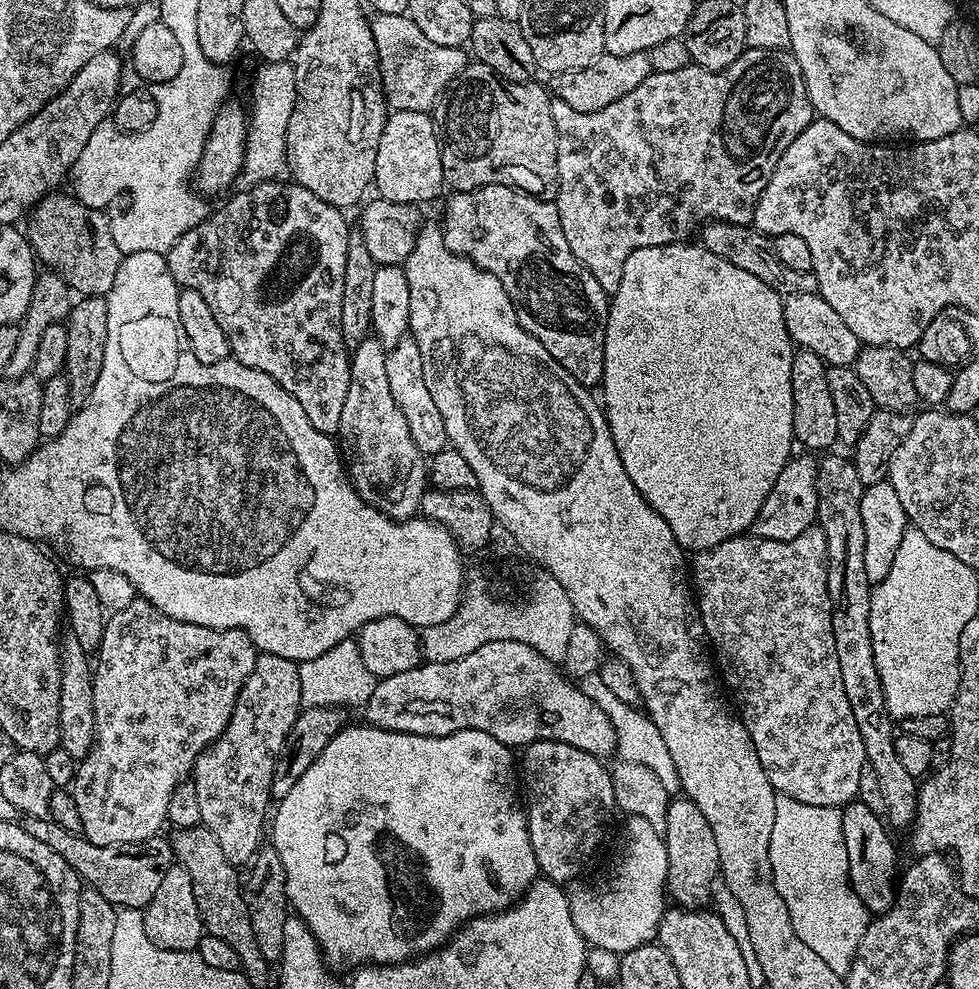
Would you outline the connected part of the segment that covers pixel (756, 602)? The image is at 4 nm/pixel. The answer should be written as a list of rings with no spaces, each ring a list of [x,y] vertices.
[[[819,526],[802,530],[802,534],[798,534],[798,538],[790,538],[786,542],[741,534],[732,536],[726,542],[708,548],[705,552],[695,553],[693,560],[696,561],[691,561],[690,564],[690,580],[694,585],[694,596],[698,601],[700,620],[704,623],[704,635],[714,653],[715,667],[730,696],[730,691],[732,691],[731,699],[734,704],[734,699],[736,699],[735,707],[738,709],[740,721],[746,726],[746,730],[754,742],[758,762],[762,762],[762,766],[766,770],[766,778],[770,778],[770,786],[779,795],[789,796],[798,802],[806,802],[806,806],[843,809],[845,804],[851,804],[859,797],[860,779],[862,770],[866,767],[866,761],[862,734],[858,734],[858,722],[854,722],[854,710],[850,710],[850,702],[846,702],[846,686],[842,686],[842,670],[838,667],[838,650],[834,650],[834,630],[832,629],[834,596],[828,591],[826,534]]]

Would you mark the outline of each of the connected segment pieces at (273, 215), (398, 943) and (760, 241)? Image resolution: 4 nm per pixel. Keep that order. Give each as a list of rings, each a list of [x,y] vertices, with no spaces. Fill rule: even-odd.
[[[267,180],[261,184],[253,184],[243,189],[245,192],[236,192],[220,209],[209,211],[198,226],[186,230],[178,242],[167,252],[168,269],[181,288],[198,290],[202,298],[214,310],[214,318],[218,318],[218,326],[222,326],[222,332],[228,339],[228,351],[242,366],[250,366],[254,370],[262,370],[262,374],[270,374],[282,390],[289,392],[294,398],[298,398],[298,406],[306,410],[306,418],[310,418],[310,426],[314,430],[322,430],[329,434],[340,431],[342,422],[342,406],[346,403],[346,394],[350,390],[350,350],[342,338],[342,278],[346,275],[346,246],[350,225],[344,221],[345,213],[341,209],[322,202],[310,190],[295,182],[284,180]]]
[[[359,722],[353,726],[346,726],[334,738],[330,738],[330,746],[322,750],[322,754],[302,774],[297,784],[295,784],[290,794],[286,798],[278,801],[274,808],[274,815],[270,820],[270,846],[278,850],[278,858],[282,858],[282,870],[286,870],[286,894],[291,911],[303,920],[304,924],[314,934],[314,938],[320,944],[320,950],[324,953],[324,959],[333,969],[340,970],[343,964],[352,964],[351,966],[367,966],[369,964],[406,964],[409,960],[417,959],[418,954],[427,954],[443,948],[453,936],[456,935],[461,926],[474,919],[475,916],[491,916],[494,912],[502,912],[506,908],[511,908],[525,892],[529,886],[536,883],[538,879],[538,869],[536,859],[534,858],[534,846],[530,846],[530,834],[528,833],[528,818],[525,809],[522,807],[522,800],[516,797],[516,784],[512,781],[512,756],[513,749],[506,747],[498,738],[494,738],[488,732],[482,730],[458,730],[449,736],[415,736],[405,732],[387,732],[381,728],[374,728],[367,722]]]
[[[714,220],[705,223],[699,229],[698,240],[706,250],[710,250],[710,254],[718,254],[718,258],[726,258],[730,266],[738,266],[738,270],[746,270],[746,274],[754,274],[754,278],[766,282],[766,286],[773,288],[782,298],[794,292],[810,294],[816,291],[818,278],[812,271],[790,270],[790,266],[786,266],[786,262],[782,262],[782,258],[774,254],[771,239],[749,225]]]

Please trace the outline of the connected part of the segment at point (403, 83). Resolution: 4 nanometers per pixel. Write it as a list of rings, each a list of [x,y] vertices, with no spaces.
[[[376,14],[371,17],[372,37],[380,63],[380,81],[384,87],[384,102],[392,112],[414,110],[431,113],[447,92],[453,78],[470,62],[464,48],[438,46],[430,42],[408,15]]]

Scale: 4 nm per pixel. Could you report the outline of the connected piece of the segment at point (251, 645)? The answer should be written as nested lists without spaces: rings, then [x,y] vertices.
[[[143,598],[130,602],[130,606],[111,613],[105,619],[102,642],[94,656],[92,674],[95,744],[88,756],[77,763],[76,776],[70,785],[74,803],[78,805],[78,814],[82,817],[82,834],[86,839],[94,842],[94,846],[127,846],[161,835],[160,827],[168,824],[170,798],[176,793],[178,785],[185,783],[191,777],[192,767],[195,766],[197,758],[226,730],[234,706],[240,697],[242,686],[254,670],[257,655],[258,649],[255,642],[241,628],[207,628],[178,618],[170,618],[170,614],[158,610],[158,606],[154,606]]]

